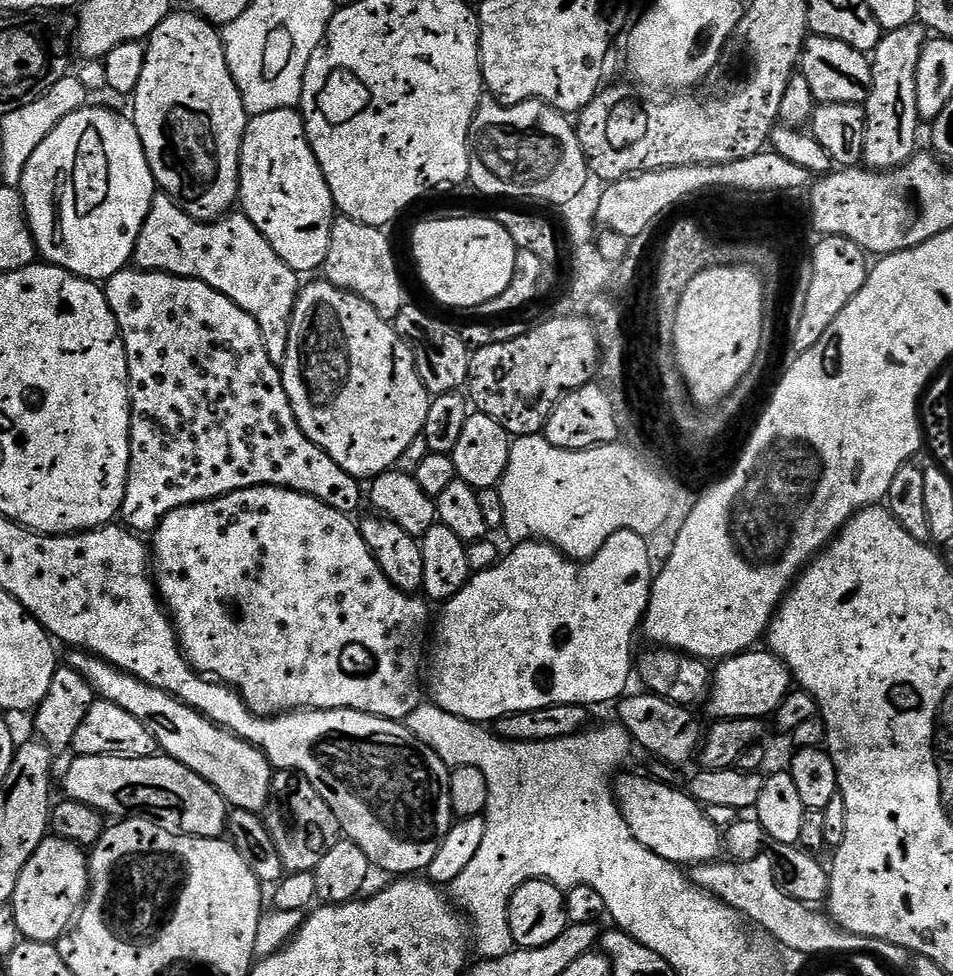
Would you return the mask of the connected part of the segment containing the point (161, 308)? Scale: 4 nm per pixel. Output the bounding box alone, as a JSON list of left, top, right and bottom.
[103,266,361,533]

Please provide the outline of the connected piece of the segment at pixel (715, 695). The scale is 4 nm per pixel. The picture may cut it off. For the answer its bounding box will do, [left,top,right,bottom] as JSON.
[706,650,794,720]

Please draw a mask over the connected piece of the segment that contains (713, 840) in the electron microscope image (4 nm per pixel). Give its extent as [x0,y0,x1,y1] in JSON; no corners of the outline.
[614,776,721,866]

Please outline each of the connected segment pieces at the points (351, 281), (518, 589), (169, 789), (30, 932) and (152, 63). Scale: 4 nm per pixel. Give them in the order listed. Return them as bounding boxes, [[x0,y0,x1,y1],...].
[[322,214,406,322],[426,530,654,726],[63,754,230,840],[10,835,88,944],[130,10,250,222]]

